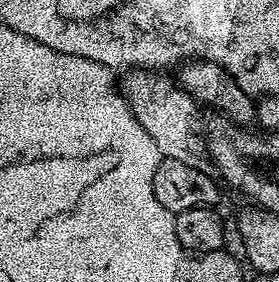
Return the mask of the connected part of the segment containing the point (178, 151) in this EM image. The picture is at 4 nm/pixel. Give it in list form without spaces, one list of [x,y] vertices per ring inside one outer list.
[[[133,69],[125,77],[129,78],[125,80],[124,86],[122,85],[122,93],[128,99],[128,106],[132,110],[134,120],[138,120],[138,124],[142,124],[142,128],[146,128],[150,140],[154,140],[154,144],[158,144],[161,158],[182,160],[182,164],[190,164],[199,170],[208,170],[210,162],[206,157],[206,138],[202,133],[202,122],[200,126],[200,116],[196,112],[196,110],[198,111],[198,104],[185,92],[184,87],[178,84],[175,77],[167,78],[168,76],[164,72]]]

